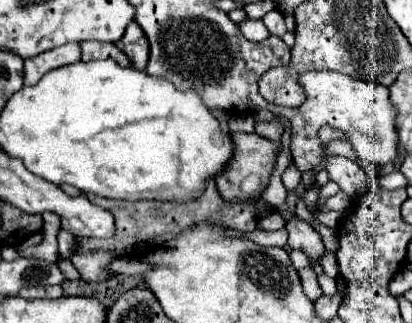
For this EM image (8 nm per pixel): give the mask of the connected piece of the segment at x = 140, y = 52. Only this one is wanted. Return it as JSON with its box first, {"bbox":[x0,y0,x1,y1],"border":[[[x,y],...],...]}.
{"bbox":[117,24,149,70],"border":[[[129,24],[123,38],[117,42],[117,48],[125,52],[125,56],[131,60],[131,68],[145,70],[147,60],[149,60],[149,44],[143,34],[143,30],[137,24]]]}

